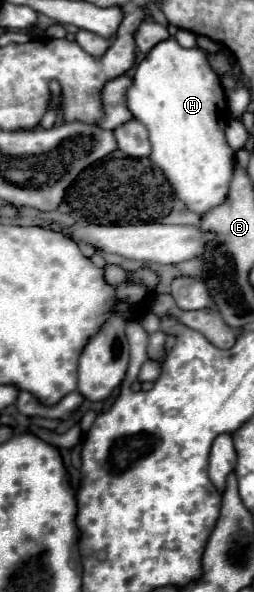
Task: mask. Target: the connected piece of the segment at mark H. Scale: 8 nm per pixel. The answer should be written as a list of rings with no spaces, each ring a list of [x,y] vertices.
[[[175,38],[157,42],[135,66],[135,76],[125,100],[133,118],[143,122],[149,130],[149,142],[153,146],[153,152],[149,156],[151,162],[163,170],[163,174],[173,184],[177,196],[187,204],[187,208],[203,216],[213,206],[219,206],[229,192],[235,152],[225,142],[225,128],[229,124],[225,92],[219,74],[213,72],[209,66],[205,50],[183,48],[175,42]]]

